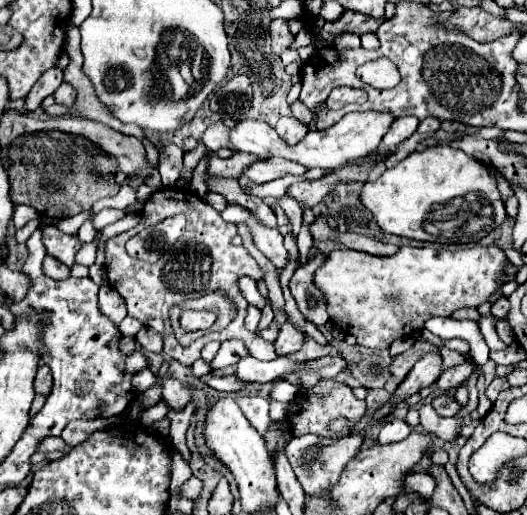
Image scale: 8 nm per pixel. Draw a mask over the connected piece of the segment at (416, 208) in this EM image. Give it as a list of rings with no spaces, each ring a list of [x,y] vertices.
[[[438,144],[408,154],[394,168],[384,170],[374,182],[366,182],[364,188],[360,190],[360,200],[364,208],[372,212],[372,218],[376,220],[382,232],[422,242],[440,242],[436,212],[444,210],[452,198],[464,196],[468,192],[484,194],[484,198],[488,198],[490,206],[494,208],[492,228],[504,222],[506,218],[504,202],[500,198],[500,192],[496,188],[496,178],[492,176],[492,172],[480,162],[476,162],[472,156],[464,154],[462,150]]]

